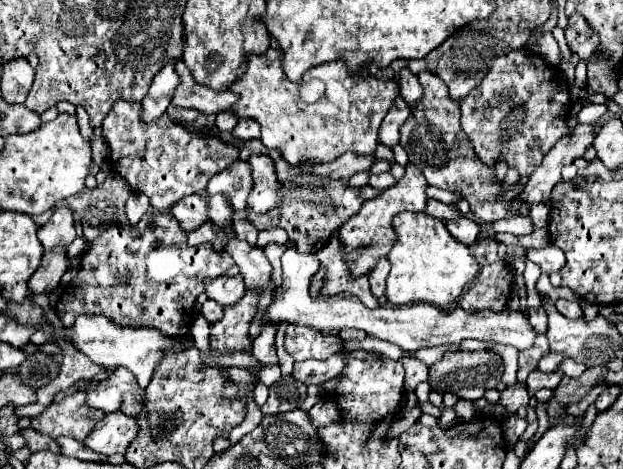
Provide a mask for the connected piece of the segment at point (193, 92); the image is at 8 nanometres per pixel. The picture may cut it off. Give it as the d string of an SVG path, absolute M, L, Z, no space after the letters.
M177 63L177 73L181 75L181 85L175 91L175 99L173 99L175 105L193 107L199 109L201 113L217 115L221 111L231 109L233 103L237 103L237 93L231 93L229 89L225 93L213 93L211 89L197 85L183 63Z

